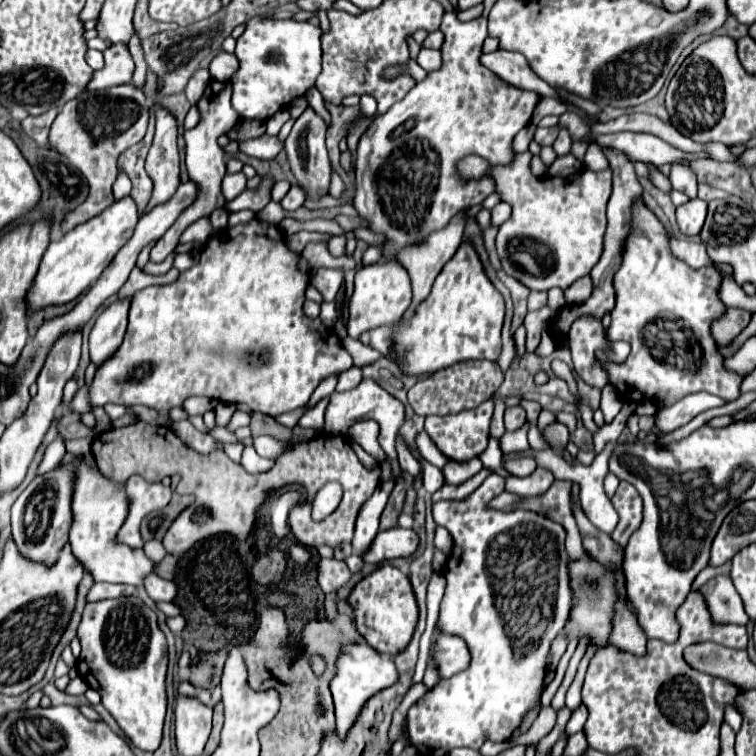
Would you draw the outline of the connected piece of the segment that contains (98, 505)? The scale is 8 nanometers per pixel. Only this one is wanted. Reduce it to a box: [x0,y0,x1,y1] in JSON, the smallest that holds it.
[70,457,154,587]

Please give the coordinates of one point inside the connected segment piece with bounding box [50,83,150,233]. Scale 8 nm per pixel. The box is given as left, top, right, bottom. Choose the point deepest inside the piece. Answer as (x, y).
(92, 130)

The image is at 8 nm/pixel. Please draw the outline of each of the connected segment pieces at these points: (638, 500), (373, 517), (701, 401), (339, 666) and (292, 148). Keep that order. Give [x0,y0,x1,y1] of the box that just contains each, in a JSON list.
[[610,481,642,549],[352,479,396,555],[656,393,726,433],[330,641,398,735],[286,107,330,199]]

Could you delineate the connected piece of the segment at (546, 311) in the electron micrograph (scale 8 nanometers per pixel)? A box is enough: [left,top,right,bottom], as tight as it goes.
[524,307,554,353]

